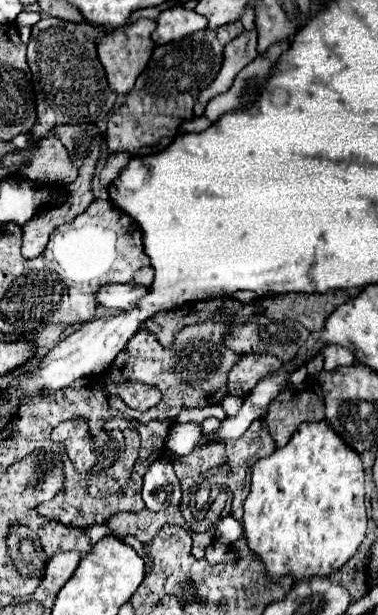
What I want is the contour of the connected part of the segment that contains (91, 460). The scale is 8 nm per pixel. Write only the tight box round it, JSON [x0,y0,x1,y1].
[52,420,96,473]

